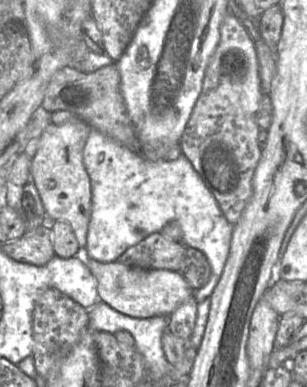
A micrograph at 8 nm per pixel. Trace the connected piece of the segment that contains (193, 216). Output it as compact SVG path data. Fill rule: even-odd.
M91 127L83 149L83 163L90 178L92 196L85 246L88 256L102 263L116 261L129 247L154 232L160 232L169 221L177 220L183 233L182 242L204 253L211 268L208 282L194 290L195 300L200 303L210 297L228 258L234 226L227 221L215 197L189 159L183 154L176 160L150 159L144 153L138 153Z

